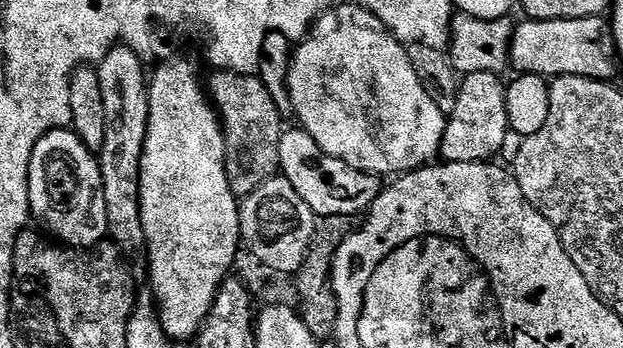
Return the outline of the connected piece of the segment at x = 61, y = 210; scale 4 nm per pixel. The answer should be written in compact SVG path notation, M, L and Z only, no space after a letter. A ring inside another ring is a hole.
M72 129L61 130L48 131L37 142L31 153L31 161L29 162L29 210L32 218L36 222L38 219L46 227L44 230L64 246L78 249L96 247L109 235L105 190L101 180L101 165L98 156L89 151L87 145L83 145L81 138Z

